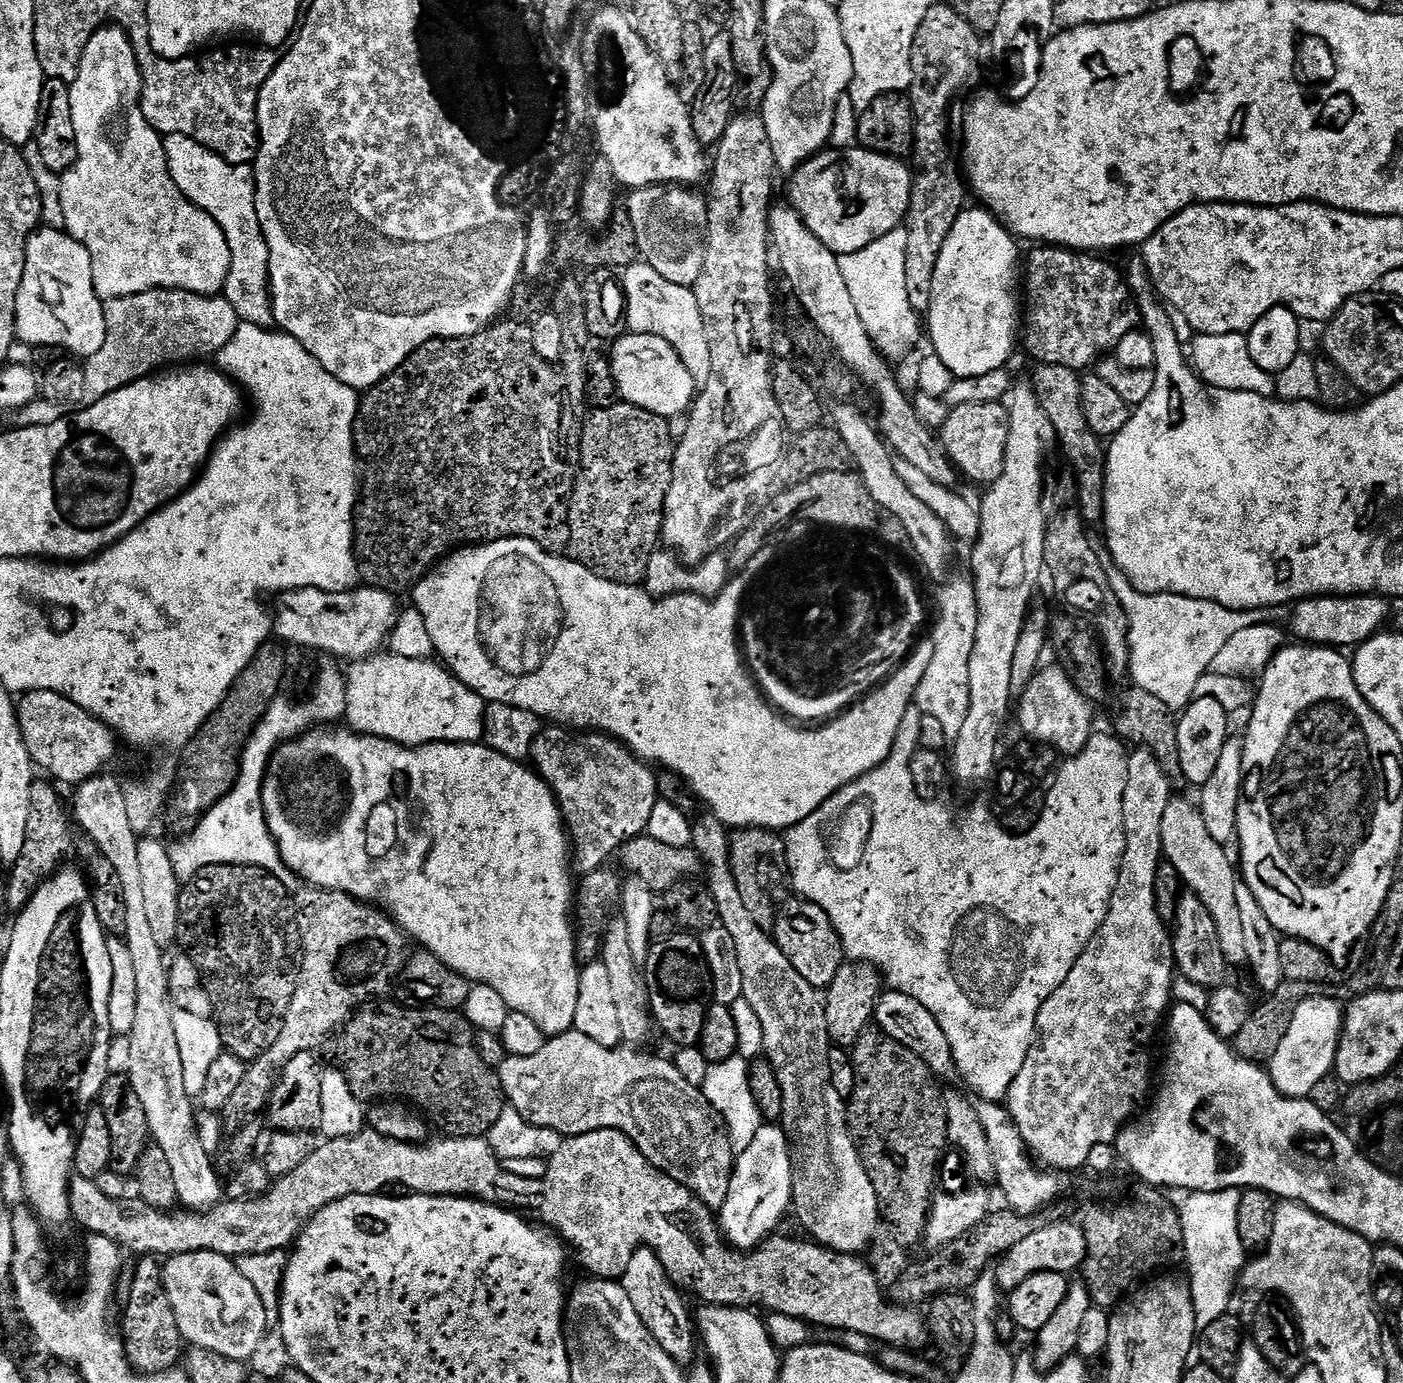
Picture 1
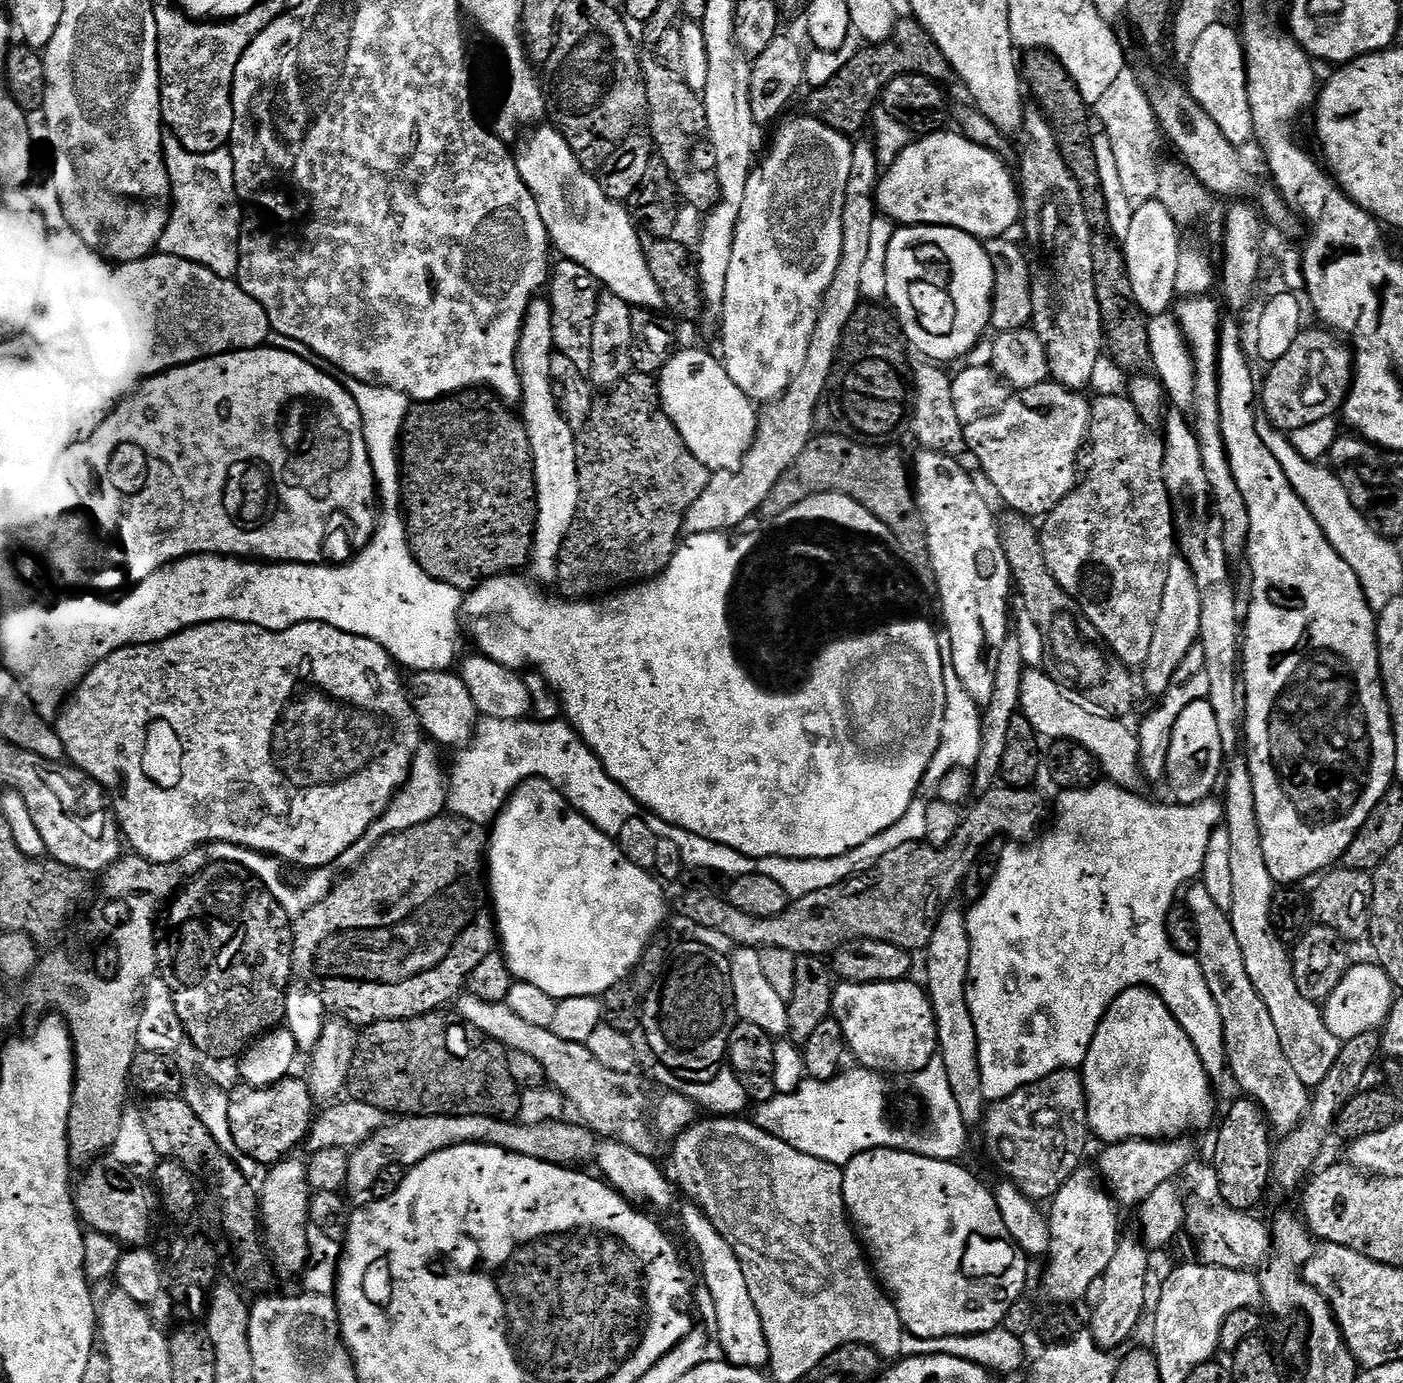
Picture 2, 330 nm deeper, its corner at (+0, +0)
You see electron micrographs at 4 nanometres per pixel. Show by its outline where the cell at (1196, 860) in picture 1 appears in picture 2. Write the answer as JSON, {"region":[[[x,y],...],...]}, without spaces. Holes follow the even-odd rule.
{"region":[[[1028,670],[1021,678],[1021,694],[1019,711],[1034,726],[1034,730],[1039,732],[1041,737],[1049,741],[1073,740],[1075,744],[1080,744],[1096,760],[1097,765],[1102,769],[1109,781],[1118,784],[1122,788],[1135,789],[1136,783],[1141,783],[1142,773],[1140,771],[1140,741],[1137,733],[1127,728],[1123,719],[1111,720],[1110,718],[1098,718],[1098,714],[1089,714],[1083,706],[1077,706],[1063,690],[1048,677],[1047,671]]]}

